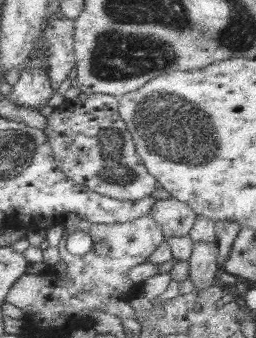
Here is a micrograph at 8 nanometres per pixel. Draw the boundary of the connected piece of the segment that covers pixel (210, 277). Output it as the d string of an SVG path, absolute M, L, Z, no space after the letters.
M197 242L194 252L190 257L190 280L194 283L195 290L208 289L210 285L219 283L218 275L222 267L218 264L220 248L218 244Z

